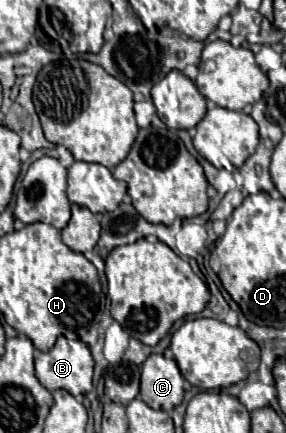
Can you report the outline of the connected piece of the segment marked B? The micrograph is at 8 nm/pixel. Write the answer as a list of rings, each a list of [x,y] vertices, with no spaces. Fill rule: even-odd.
[[[60,337],[50,351],[36,355],[36,377],[48,391],[66,389],[74,397],[82,397],[92,389],[92,373],[94,373],[94,359],[90,355],[88,345],[82,343],[80,339],[68,341],[66,337]]]

